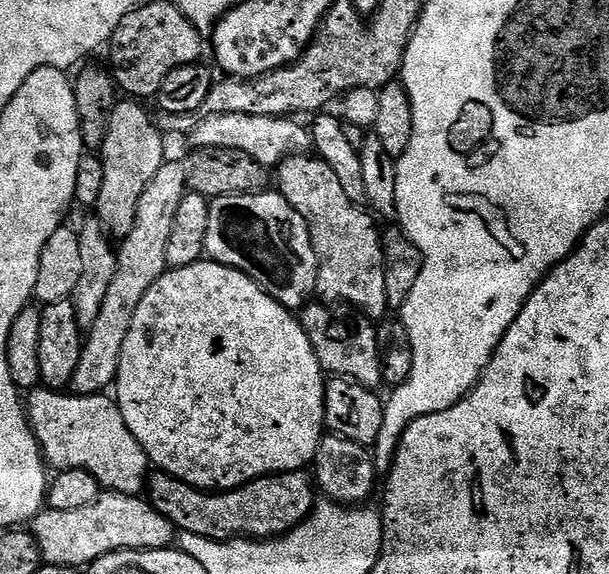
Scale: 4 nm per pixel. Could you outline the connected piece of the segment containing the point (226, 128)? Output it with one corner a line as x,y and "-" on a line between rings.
246,113
209,115
193,122
192,130
187,132
186,139
189,148
197,151
238,149
254,157
254,161
269,169
279,167
281,161
289,159
291,155
303,155
313,150
312,137
305,124
303,127
295,118
275,115
247,115

